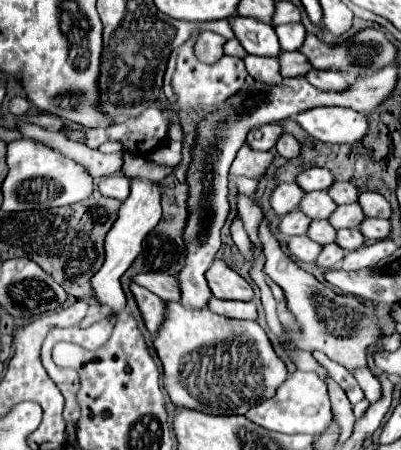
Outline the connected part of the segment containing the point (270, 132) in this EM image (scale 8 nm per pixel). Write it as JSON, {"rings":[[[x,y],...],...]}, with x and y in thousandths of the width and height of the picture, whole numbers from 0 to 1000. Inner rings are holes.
{"rings":[[[683,273],[683,278],[653,278],[643,287],[628,287],[618,296],[618,309],[613,313],[623,318],[628,331],[668,336],[668,331],[678,331],[688,322],[688,313],[693,313],[693,304],[703,296],[708,296],[708,287],[693,273]]]}

